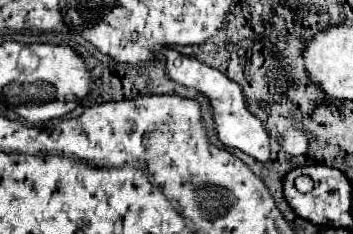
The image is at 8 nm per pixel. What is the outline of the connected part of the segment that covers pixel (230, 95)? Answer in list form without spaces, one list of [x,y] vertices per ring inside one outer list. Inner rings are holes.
[[[162,49],[160,53],[164,53],[164,71],[166,71],[168,79],[172,79],[174,83],[180,83],[184,87],[198,89],[208,99],[208,103],[212,105],[218,141],[222,141],[226,147],[236,147],[236,149],[252,155],[254,159],[266,163],[268,161],[268,153],[270,153],[268,131],[262,127],[262,123],[254,115],[250,115],[240,85],[234,83],[234,81],[230,81],[218,69],[212,69],[212,67],[208,67],[208,65],[192,59],[192,57],[180,55],[178,51]]]

